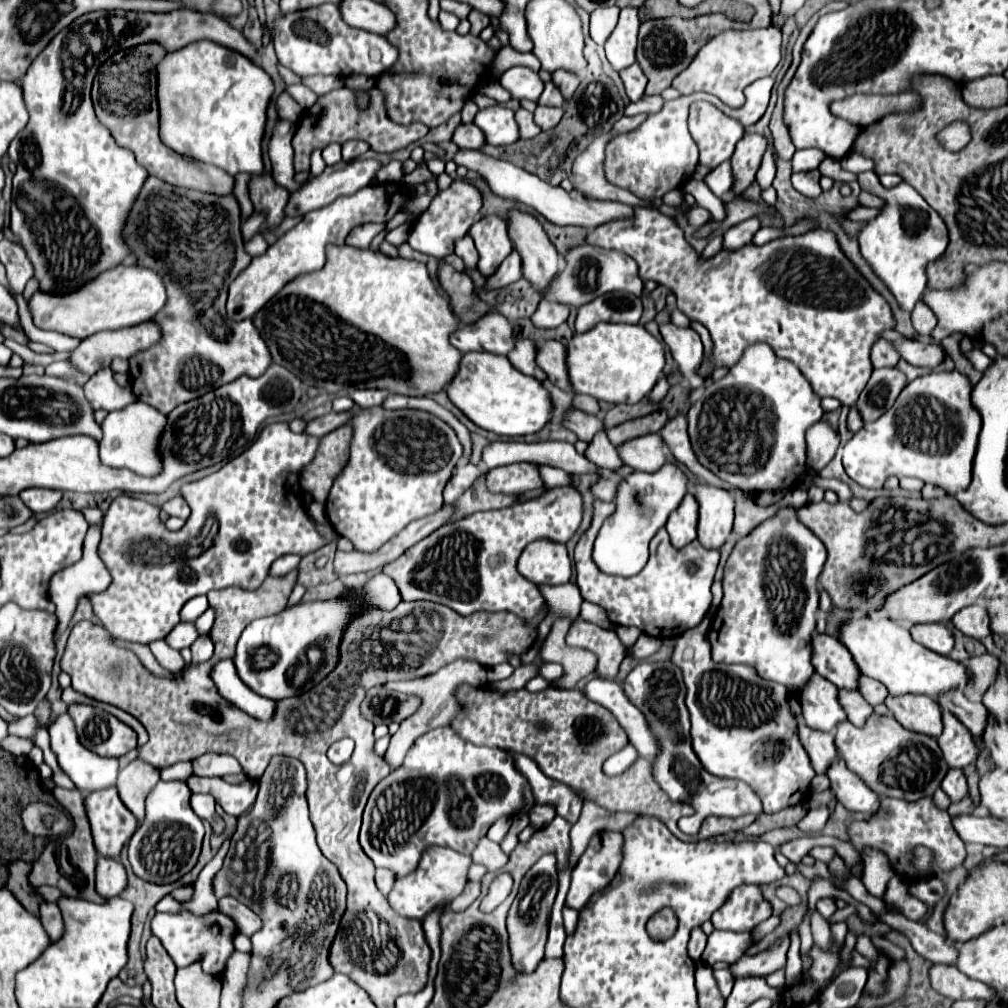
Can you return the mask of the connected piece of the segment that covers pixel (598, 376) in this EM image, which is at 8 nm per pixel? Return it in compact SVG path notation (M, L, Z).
M597 323L587 333L575 333L567 341L567 369L571 375L571 389L577 395L591 395L597 401L607 403L637 403L641 401L663 375L665 351L663 345L641 325L623 325L623 323Z

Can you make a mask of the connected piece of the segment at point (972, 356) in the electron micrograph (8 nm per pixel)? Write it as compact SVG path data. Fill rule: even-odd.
M971 349L971 351L963 353L963 355L973 363L973 367L975 367L977 371L985 371L985 369L991 365L991 359L989 359L981 349Z

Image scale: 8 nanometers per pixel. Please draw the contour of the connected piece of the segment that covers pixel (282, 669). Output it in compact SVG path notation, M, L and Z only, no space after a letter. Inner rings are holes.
M375 573L363 587L349 589L341 597L297 603L277 615L261 617L243 631L237 643L237 675L249 689L267 699L285 699L305 693L321 683L337 665L341 635L347 623L361 611L359 605L391 611L399 601L401 595L393 579L385 573Z

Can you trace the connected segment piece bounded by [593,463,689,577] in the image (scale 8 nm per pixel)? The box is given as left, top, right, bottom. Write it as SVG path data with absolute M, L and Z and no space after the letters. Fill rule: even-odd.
M667 463L667 467L661 467L655 473L633 471L631 475L621 479L615 495L617 509L611 517L605 519L595 539L593 561L597 563L597 567L609 575L637 575L647 563L649 541L653 539L657 529L661 529L667 523L669 513L685 497L687 483L687 475L675 463Z

